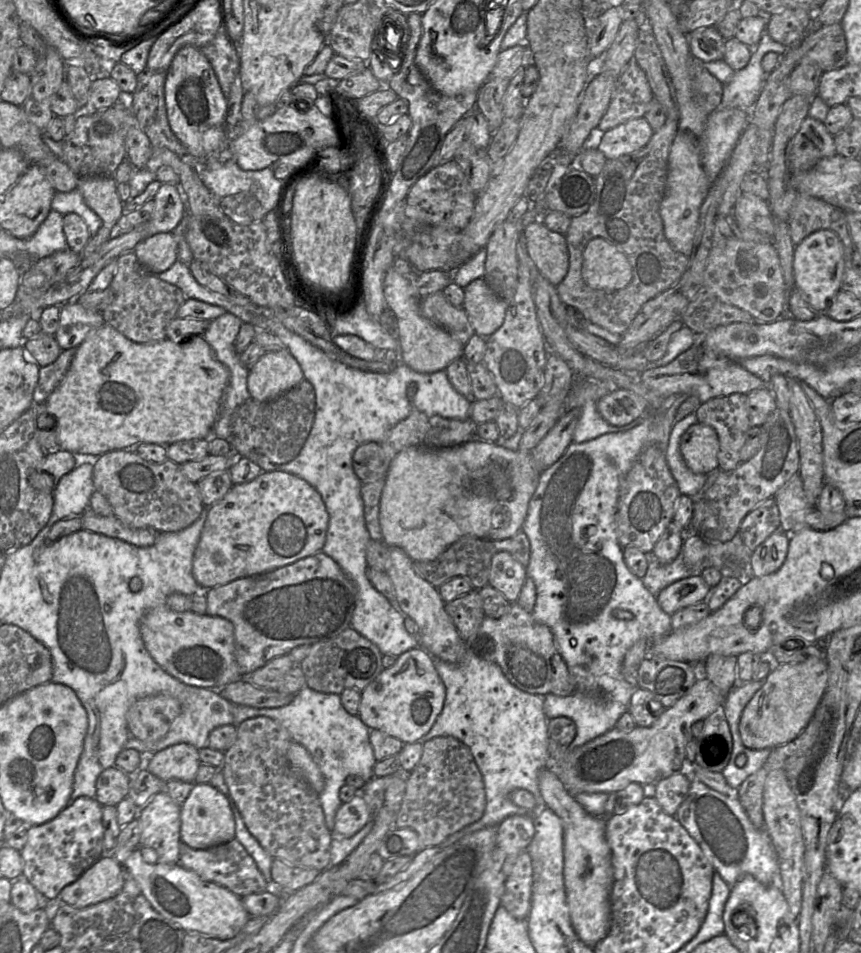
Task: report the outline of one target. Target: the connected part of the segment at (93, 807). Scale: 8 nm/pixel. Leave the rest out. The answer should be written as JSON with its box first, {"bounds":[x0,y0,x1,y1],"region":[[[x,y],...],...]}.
{"bounds":[20,796,104,900],"region":[[[81,796],[72,800],[55,818],[33,825],[27,842],[20,851],[23,875],[47,900],[58,897],[60,891],[75,882],[85,870],[104,856],[102,824],[103,806],[95,799]]]}

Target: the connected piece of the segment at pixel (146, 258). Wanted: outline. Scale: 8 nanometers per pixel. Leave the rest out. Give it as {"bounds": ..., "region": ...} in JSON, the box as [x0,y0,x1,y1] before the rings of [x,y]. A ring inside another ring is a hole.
{"bounds":[133,232,177,274],"region":[[[172,232],[149,236],[133,251],[140,264],[153,274],[168,270],[177,261],[177,242]]]}

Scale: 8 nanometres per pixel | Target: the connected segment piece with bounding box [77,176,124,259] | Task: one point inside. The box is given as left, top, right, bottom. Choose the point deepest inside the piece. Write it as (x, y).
(100, 194)

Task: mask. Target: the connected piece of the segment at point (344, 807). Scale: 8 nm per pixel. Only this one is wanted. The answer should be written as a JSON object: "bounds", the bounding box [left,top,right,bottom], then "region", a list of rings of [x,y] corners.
{"bounds":[332,793,372,838],"region":[[[356,793],[352,799],[342,803],[338,808],[332,838],[349,838],[370,820],[372,820],[372,816],[366,802],[360,793]]]}

